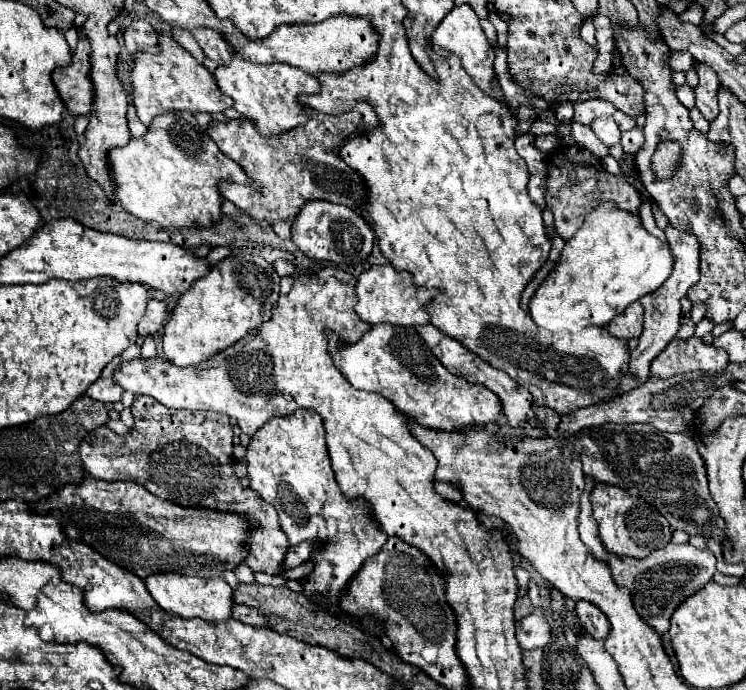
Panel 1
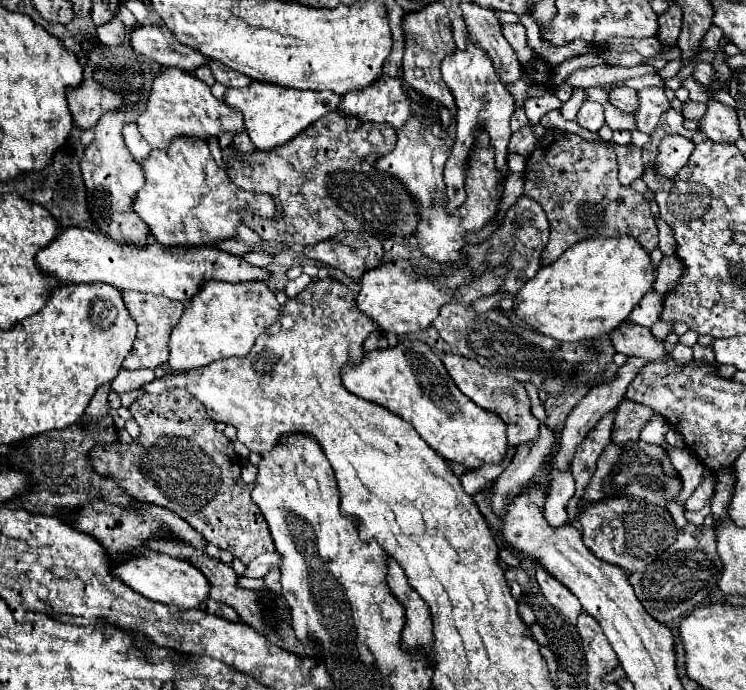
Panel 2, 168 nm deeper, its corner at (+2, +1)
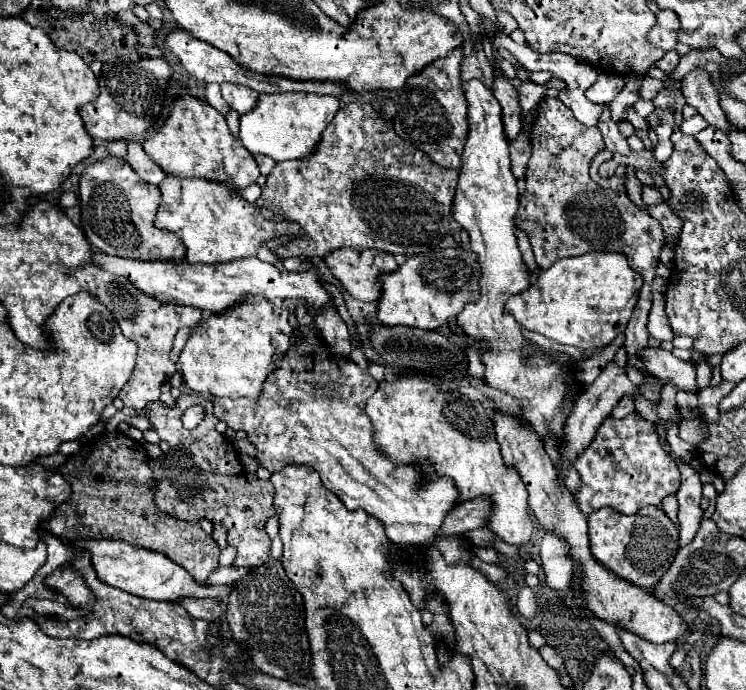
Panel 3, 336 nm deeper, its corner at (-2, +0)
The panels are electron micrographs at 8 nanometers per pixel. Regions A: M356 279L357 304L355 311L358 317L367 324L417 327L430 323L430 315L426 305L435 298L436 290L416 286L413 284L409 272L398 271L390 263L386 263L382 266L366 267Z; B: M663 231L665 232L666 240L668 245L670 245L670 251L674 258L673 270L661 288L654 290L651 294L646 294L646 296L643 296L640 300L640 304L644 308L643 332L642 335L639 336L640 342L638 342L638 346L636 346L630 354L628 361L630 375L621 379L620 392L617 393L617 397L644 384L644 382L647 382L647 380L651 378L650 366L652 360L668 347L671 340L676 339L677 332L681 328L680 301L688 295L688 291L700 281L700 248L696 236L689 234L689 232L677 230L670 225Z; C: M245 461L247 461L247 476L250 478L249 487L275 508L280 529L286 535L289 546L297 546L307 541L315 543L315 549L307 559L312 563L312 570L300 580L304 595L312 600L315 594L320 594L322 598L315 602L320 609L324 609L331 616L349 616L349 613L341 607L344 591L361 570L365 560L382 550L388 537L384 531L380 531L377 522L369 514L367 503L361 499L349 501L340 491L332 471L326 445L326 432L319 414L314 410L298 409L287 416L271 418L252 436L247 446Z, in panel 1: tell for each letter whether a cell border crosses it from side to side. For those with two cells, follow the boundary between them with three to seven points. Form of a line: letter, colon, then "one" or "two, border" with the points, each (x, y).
A: one
B: one
C: one

